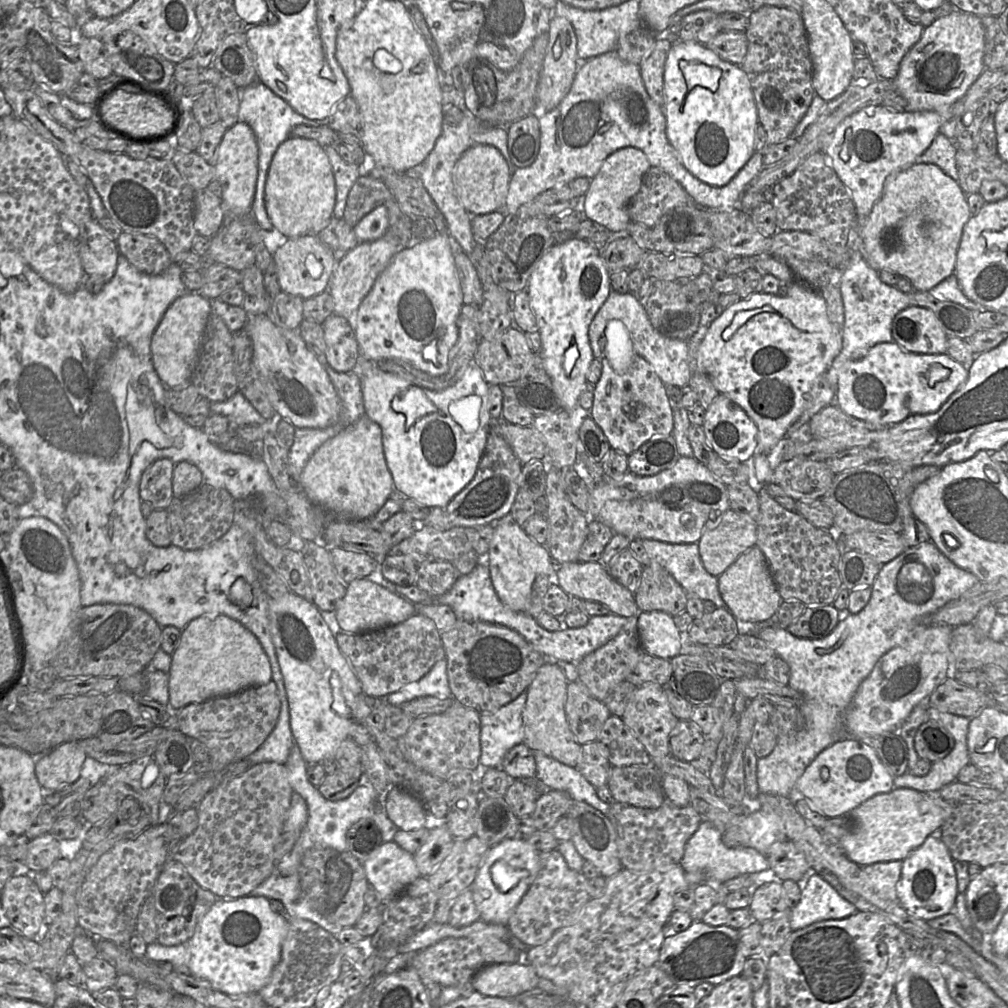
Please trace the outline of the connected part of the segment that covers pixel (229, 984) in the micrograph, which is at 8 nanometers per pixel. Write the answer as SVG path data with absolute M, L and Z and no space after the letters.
M244 896L240 898L220 898L198 922L190 938L191 958L189 974L207 981L210 986L227 995L259 993L269 982L274 967L281 959L283 941L289 930L289 920L275 913L270 901L262 896Z

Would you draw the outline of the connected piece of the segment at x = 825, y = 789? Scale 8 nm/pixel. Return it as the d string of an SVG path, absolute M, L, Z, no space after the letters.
M845 737L831 744L815 757L798 778L795 789L805 798L810 799L817 807L817 811L823 812L827 818L843 817L874 795L892 791L894 789L893 779L893 775L880 761L868 739Z

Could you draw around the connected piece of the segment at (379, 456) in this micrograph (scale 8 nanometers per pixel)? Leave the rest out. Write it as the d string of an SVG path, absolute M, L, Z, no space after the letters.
M364 415L329 438L308 460L300 476L300 484L312 504L339 517L368 520L375 516L394 492L379 424Z

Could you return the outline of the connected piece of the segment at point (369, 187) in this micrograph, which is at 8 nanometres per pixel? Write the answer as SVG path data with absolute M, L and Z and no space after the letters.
M369 175L359 176L348 194L343 218L355 227L366 214L391 197L390 190L382 181Z

